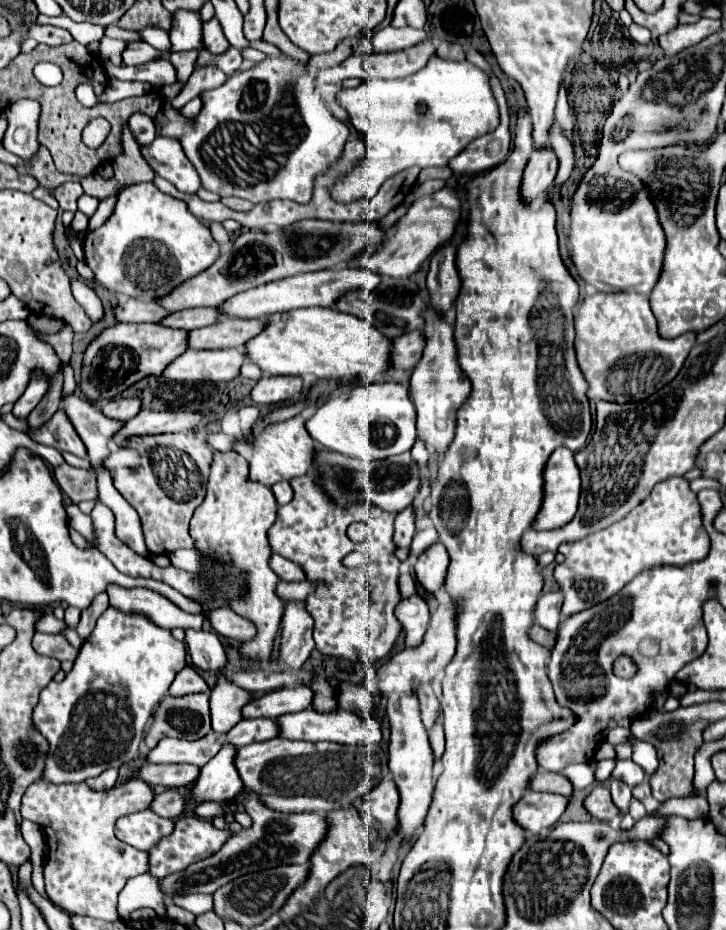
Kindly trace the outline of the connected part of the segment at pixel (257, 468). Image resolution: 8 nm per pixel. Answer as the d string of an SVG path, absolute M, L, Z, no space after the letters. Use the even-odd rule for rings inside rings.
M296 416L292 420L268 426L260 436L254 440L254 450L248 460L250 464L250 482L260 482L264 486L274 486L280 480L292 480L296 476L304 476L312 468L312 454L314 440L304 430L304 418Z

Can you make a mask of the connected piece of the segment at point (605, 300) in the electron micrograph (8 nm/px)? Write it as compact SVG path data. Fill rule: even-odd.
M598 292L586 296L574 316L574 328L576 360L588 380L588 398L620 404L644 400L670 384L686 362L690 348L696 344L696 332L686 332L678 338L662 338L658 334L656 316L648 306L648 296L636 292ZM646 356L650 356L650 360L652 356L656 356L656 360L664 358L664 364L646 364Z

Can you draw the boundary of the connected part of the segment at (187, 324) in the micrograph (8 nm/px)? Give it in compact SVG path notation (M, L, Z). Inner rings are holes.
M192 308L192 310L180 310L176 314L168 314L160 324L166 328L180 328L180 330L194 330L208 324L214 324L218 320L216 308Z

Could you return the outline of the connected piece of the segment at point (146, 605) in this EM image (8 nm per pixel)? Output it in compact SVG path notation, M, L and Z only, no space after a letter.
M108 586L110 606L120 608L120 612L130 612L130 616L146 616L160 628L192 628L202 630L204 616L202 614L188 614L172 604L162 594L148 590L148 588L122 588L122 586Z

